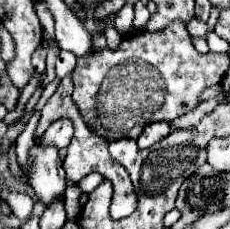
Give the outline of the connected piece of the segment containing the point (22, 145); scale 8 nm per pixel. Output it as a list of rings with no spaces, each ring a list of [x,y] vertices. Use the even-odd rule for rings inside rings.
[[[40,110],[36,111],[29,119],[24,131],[16,140],[16,153],[17,153],[18,163],[20,164],[21,168],[23,168],[29,160],[30,149],[34,145],[33,137],[40,116],[41,116],[41,111]]]

